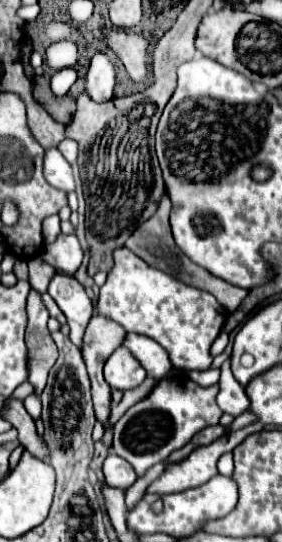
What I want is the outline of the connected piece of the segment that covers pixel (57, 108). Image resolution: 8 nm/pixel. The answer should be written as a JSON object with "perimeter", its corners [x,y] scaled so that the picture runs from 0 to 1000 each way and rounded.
{"perimeter":[[[280,144],[266,151],[266,159],[252,162],[252,170],[230,181],[202,181],[188,170],[181,173],[117,173],[124,185],[216,229],[238,229],[259,218],[259,203],[266,203],[266,181],[280,170],[294,170],[294,144]]]}

